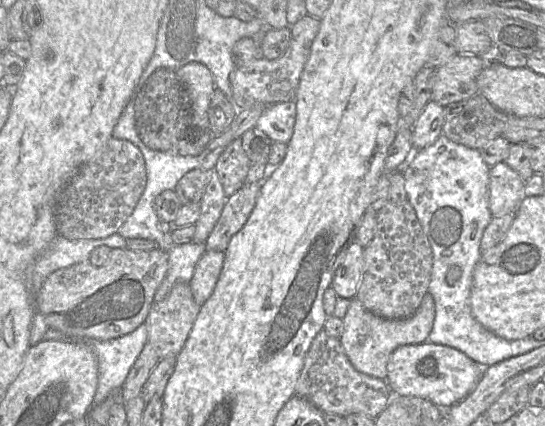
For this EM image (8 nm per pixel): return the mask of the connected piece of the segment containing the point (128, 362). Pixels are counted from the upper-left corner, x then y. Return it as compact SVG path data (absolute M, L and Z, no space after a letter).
M144 323L121 337L99 341L86 341L94 352L98 364L98 384L93 405L102 403L121 387L145 343L147 327Z

